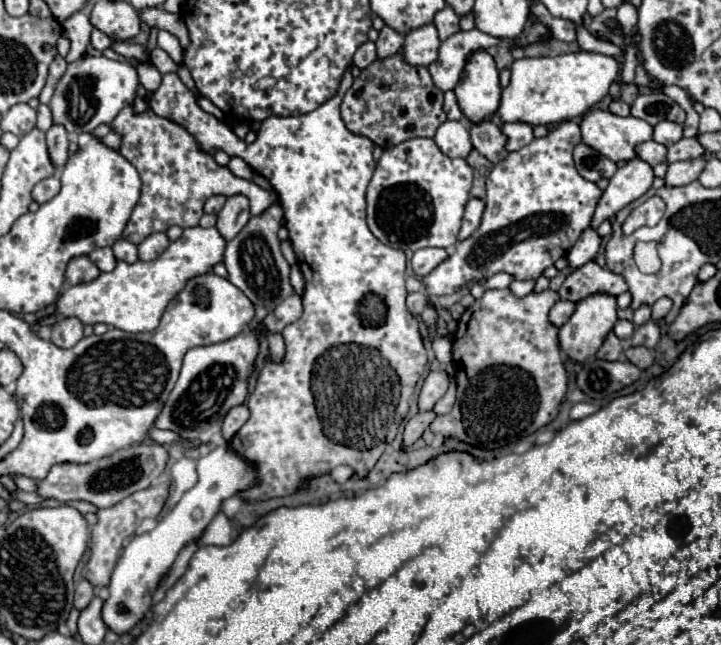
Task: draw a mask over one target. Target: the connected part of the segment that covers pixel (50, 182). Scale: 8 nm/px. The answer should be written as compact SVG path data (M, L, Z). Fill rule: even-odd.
M50 176L50 178L40 180L40 182L34 186L32 198L34 198L34 202L44 204L44 202L48 202L52 196L56 196L58 190L60 190L60 180L58 180L56 176Z

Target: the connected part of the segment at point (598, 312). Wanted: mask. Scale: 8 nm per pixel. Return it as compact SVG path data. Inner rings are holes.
M592 294L584 300L580 300L576 304L576 310L574 314L570 316L570 320L560 326L558 330L558 344L560 344L560 350L566 352L566 356L572 360L572 362L586 362L588 358L596 356L598 348L602 346L606 334L614 328L614 322L618 320L616 318L616 298L614 296L608 296L608 294Z

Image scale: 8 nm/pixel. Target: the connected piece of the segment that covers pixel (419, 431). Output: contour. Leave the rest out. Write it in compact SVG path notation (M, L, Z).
M418 412L416 416L412 416L404 428L404 440L402 440L402 448L410 448L418 438L422 438L424 430L430 426L430 422L436 418L434 412Z

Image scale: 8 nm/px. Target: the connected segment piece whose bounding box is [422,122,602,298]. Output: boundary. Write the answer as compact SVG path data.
M562 122L556 130L552 130L546 138L534 138L522 150L510 152L510 156L494 166L490 176L486 178L486 198L484 198L484 216L478 230L464 242L458 242L458 248L448 260L436 266L424 280L424 288L428 296L454 294L456 290L468 286L472 280L490 278L496 272L508 272L516 276L516 280L540 278L542 270L552 266L558 258L566 256L580 234L588 228L592 212L602 196L602 190L584 180L574 164L572 164L572 148L580 142L580 126L576 122Z

